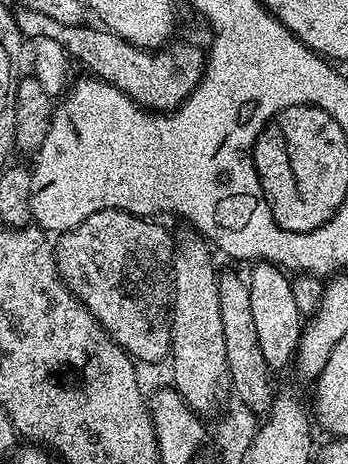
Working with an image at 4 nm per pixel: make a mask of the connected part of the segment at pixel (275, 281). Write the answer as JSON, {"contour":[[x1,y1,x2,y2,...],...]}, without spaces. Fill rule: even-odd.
{"contour":[[270,262,256,263,247,285,251,296,251,314,255,321,255,330,259,337,259,346,263,351,270,369,277,370,289,365,296,357,298,342,303,329,303,315,295,301,292,281,280,267]]}

